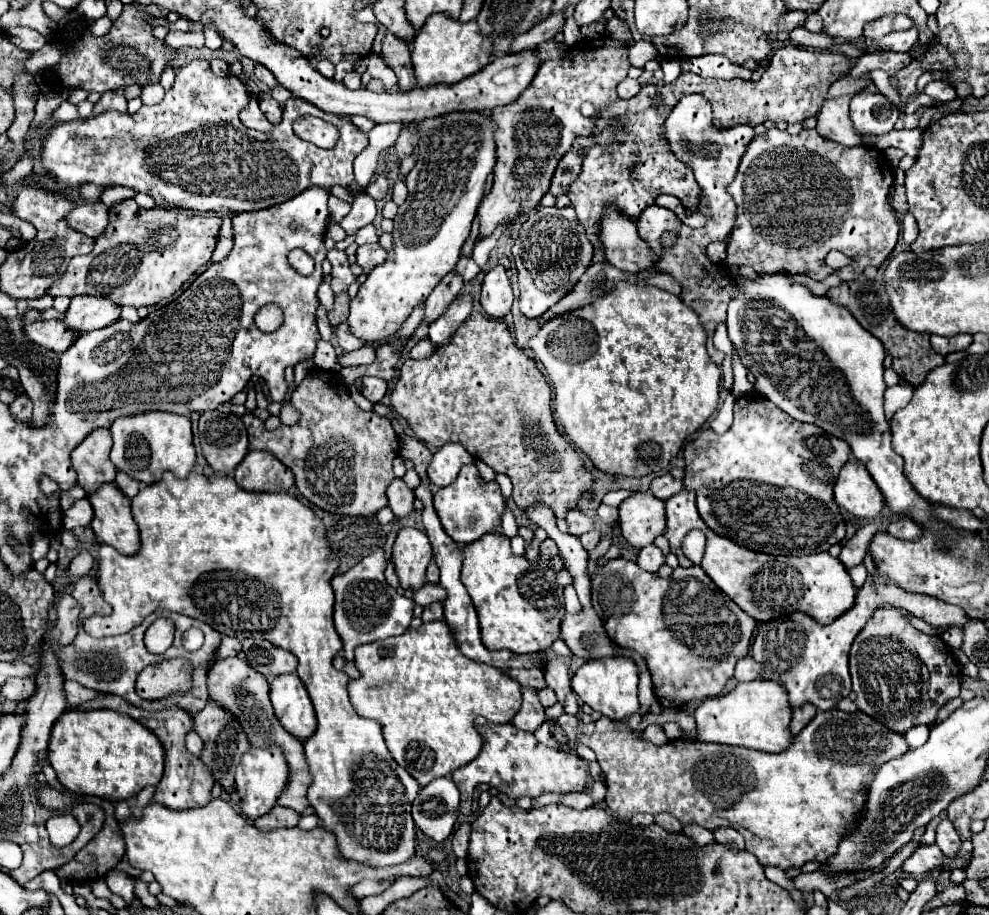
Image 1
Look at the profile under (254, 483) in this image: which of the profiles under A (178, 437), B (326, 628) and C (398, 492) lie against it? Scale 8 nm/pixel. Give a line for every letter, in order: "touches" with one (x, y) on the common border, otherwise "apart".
A: apart
B: touches (256, 491)
C: apart

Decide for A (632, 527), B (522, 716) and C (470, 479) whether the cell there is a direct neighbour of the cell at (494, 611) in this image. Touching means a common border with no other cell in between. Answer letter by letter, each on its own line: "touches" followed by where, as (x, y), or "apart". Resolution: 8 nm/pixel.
A: apart
B: apart
C: touches (481, 537)

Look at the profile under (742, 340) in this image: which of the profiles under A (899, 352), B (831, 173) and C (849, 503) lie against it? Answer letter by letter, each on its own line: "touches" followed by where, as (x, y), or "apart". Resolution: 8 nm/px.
A: touches (857, 321)
B: touches (774, 272)
C: touches (873, 479)

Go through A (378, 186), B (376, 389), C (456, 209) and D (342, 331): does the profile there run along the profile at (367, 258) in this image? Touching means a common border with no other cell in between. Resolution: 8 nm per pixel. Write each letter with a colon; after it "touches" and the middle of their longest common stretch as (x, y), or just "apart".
A: apart
B: apart
C: touches (380, 264)
D: apart

